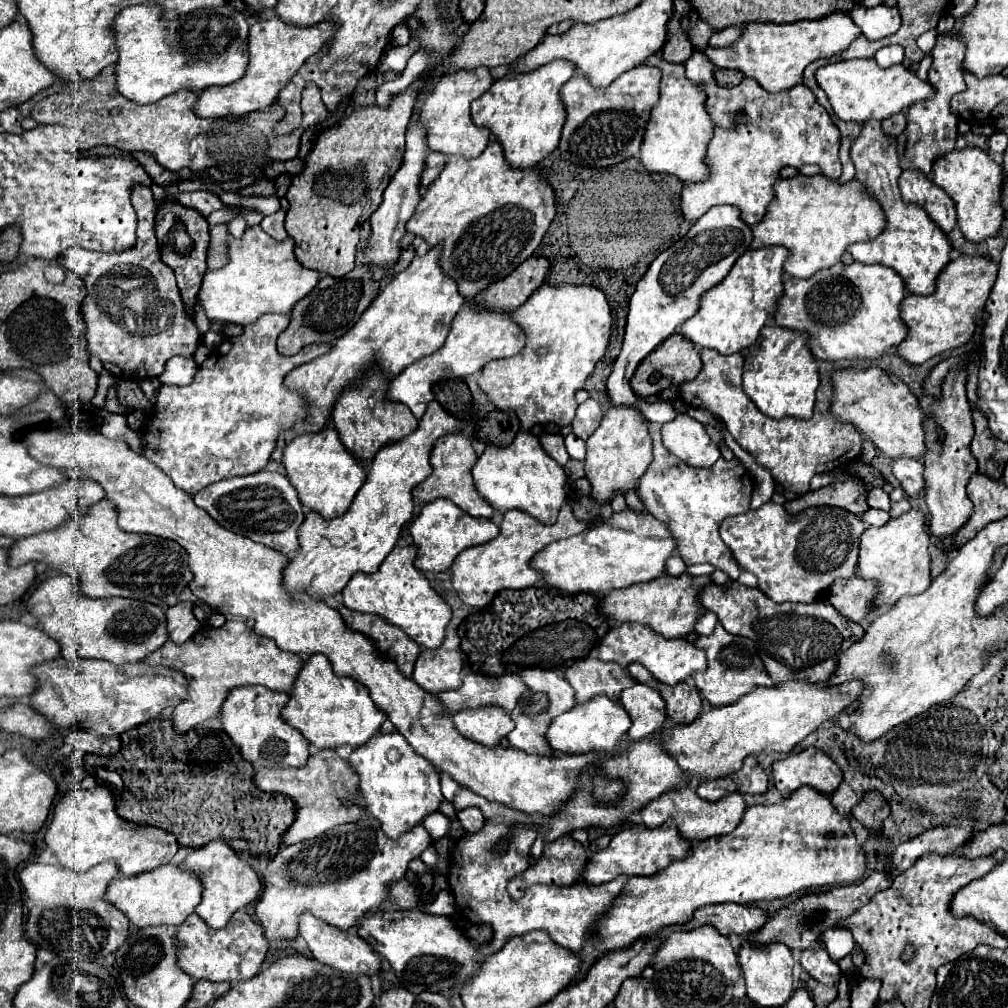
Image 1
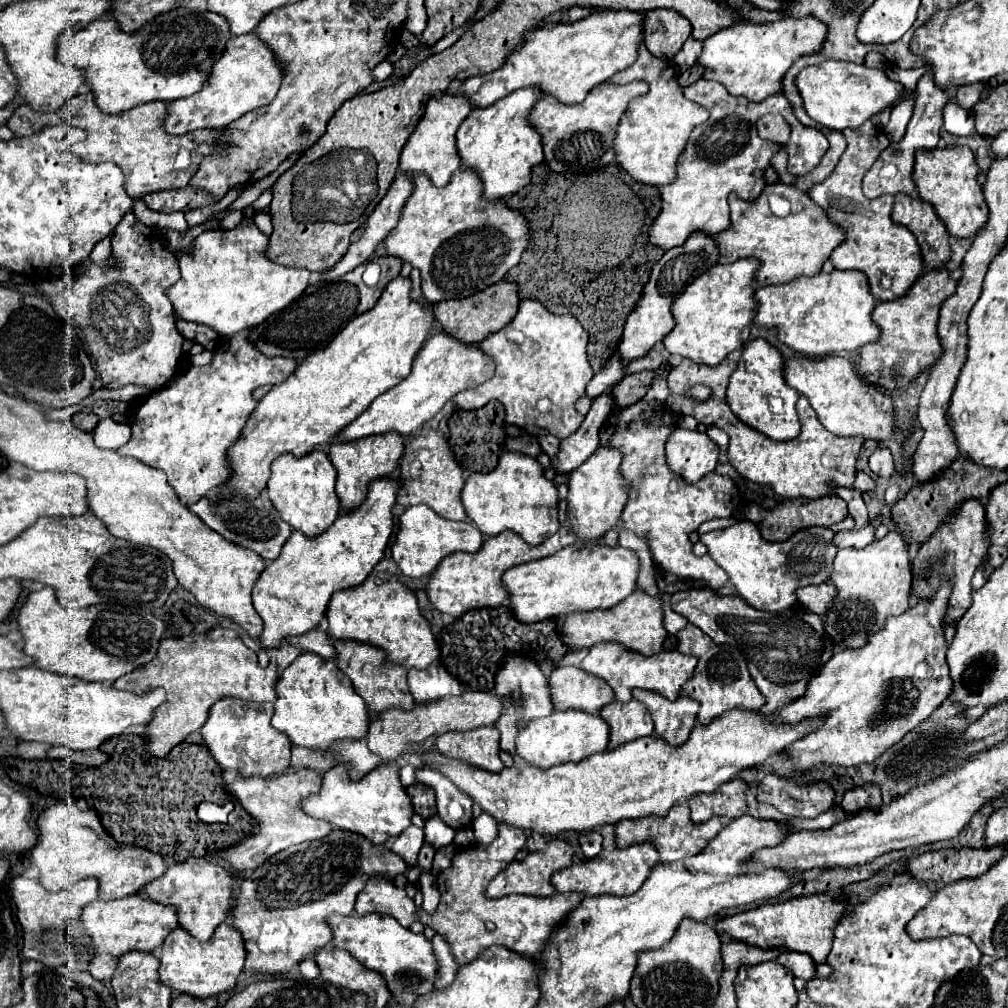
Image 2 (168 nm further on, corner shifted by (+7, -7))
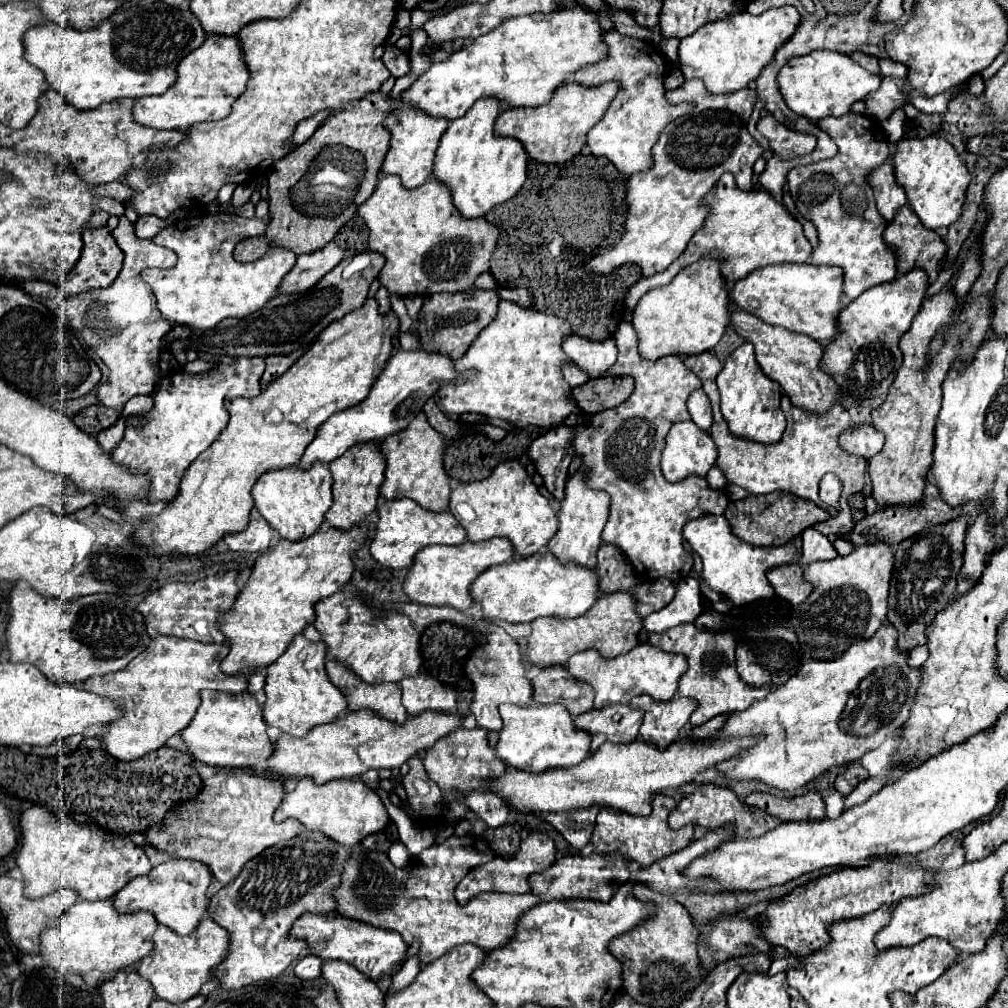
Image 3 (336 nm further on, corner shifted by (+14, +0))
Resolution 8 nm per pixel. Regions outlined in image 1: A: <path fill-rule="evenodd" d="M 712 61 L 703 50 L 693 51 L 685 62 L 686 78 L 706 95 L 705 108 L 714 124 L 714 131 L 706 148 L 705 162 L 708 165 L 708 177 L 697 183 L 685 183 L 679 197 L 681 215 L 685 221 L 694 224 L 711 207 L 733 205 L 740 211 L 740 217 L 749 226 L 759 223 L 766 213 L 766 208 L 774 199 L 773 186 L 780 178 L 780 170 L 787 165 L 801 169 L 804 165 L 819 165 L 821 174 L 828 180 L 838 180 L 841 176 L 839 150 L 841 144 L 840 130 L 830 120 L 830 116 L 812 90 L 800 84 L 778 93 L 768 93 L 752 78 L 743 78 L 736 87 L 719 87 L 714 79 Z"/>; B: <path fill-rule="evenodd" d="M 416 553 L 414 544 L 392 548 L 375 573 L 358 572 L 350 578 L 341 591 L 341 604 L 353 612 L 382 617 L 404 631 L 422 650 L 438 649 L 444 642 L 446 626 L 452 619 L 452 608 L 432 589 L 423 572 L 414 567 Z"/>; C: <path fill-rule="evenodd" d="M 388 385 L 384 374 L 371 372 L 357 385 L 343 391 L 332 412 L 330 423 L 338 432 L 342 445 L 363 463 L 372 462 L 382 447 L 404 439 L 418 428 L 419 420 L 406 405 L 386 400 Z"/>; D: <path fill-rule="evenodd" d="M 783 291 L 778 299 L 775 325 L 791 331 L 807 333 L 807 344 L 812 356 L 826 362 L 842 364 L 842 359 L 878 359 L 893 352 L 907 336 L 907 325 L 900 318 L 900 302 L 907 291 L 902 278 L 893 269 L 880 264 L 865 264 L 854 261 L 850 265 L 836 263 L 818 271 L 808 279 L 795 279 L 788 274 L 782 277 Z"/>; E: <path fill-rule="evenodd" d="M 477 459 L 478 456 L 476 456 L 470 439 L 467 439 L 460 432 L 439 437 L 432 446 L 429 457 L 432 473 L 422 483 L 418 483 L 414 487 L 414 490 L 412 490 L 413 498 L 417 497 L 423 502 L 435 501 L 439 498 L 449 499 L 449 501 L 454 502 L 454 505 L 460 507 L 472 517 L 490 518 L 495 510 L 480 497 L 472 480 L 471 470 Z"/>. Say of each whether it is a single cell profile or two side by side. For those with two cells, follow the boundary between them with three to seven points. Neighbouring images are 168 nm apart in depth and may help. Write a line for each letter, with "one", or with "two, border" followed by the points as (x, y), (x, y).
A: one
B: one
C: one
D: one
E: one

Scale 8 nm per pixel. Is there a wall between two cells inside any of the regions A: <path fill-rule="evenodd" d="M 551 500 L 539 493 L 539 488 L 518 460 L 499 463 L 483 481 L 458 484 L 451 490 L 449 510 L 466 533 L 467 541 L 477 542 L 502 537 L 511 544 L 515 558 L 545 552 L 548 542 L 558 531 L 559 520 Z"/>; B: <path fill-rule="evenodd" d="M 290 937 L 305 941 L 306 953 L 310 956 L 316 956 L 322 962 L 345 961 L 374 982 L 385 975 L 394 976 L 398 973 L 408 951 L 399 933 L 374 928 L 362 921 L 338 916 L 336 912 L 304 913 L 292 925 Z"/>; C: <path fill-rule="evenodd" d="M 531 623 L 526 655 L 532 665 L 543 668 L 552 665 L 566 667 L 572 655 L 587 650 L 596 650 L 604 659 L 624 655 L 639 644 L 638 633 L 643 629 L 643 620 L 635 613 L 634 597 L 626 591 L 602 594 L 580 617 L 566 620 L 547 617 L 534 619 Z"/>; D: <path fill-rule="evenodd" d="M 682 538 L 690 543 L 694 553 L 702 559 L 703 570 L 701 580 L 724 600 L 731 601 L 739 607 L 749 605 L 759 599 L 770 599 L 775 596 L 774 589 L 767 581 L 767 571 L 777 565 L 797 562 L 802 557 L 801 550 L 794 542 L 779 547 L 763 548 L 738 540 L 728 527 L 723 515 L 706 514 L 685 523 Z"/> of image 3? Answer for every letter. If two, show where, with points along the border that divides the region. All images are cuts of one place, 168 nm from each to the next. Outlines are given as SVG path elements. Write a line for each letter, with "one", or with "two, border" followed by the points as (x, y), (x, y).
A: one
B: one
C: one
D: one

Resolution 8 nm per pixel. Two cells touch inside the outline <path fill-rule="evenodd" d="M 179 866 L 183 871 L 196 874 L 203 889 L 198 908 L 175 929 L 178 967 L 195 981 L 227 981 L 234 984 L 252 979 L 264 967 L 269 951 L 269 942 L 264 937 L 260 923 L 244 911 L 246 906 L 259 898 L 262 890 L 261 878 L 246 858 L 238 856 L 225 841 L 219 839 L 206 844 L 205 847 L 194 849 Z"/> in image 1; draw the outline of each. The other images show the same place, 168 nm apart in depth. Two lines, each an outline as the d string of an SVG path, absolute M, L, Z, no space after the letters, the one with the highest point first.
M215 839L215 841L206 844L205 847L194 849L179 866L183 871L194 873L200 878L203 888L202 899L195 912L212 929L223 928L228 924L232 914L236 913L236 911L244 910L246 906L250 905L254 900L257 900L259 894L261 894L262 883L259 875L252 869L253 867L249 865L247 859L238 856L225 841Z
M244 910L232 914L228 924L221 929L206 925L196 912L191 913L175 929L177 965L193 980L227 981L234 984L252 979L264 967L269 942L264 937L262 927L255 918Z

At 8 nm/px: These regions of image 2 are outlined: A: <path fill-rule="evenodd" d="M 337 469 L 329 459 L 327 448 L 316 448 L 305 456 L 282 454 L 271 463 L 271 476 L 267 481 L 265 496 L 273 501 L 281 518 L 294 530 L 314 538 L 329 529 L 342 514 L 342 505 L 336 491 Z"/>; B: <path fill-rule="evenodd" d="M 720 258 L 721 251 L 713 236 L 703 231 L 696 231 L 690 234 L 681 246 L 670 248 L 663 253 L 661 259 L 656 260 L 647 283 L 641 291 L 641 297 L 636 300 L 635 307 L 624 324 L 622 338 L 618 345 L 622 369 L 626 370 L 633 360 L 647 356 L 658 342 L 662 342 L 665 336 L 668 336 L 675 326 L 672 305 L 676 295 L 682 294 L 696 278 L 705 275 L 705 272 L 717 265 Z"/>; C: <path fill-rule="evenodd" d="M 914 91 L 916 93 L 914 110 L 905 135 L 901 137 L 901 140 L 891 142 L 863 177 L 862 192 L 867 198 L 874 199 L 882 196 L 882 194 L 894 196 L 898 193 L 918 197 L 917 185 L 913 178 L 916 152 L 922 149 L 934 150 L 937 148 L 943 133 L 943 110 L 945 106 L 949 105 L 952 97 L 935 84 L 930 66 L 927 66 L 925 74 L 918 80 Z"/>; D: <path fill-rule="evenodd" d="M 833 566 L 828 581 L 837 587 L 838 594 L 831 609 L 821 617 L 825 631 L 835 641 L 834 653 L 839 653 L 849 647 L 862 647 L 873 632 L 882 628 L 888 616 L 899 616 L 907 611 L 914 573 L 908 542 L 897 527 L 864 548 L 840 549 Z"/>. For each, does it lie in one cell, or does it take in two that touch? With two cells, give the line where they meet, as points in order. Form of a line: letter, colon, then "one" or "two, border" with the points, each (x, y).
A: one
B: one
C: one
D: one

